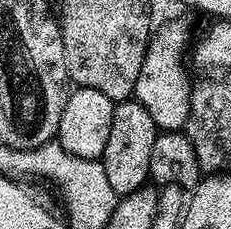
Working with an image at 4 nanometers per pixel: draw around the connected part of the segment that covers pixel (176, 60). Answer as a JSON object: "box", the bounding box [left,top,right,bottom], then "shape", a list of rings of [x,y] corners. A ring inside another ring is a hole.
{"box":[133,20,192,132],"shape":[[[170,20],[167,24],[157,25],[156,31],[151,35],[150,45],[146,51],[144,58],[144,66],[142,67],[142,76],[136,78],[136,90],[133,99],[140,102],[140,106],[144,106],[144,110],[148,110],[148,114],[152,114],[152,122],[156,122],[156,126],[163,132],[177,132],[185,129],[188,122],[188,114],[190,113],[190,90],[192,87],[191,77],[186,77],[186,64],[188,68],[188,49],[192,44],[192,35],[190,36],[190,28],[182,20]]]}

